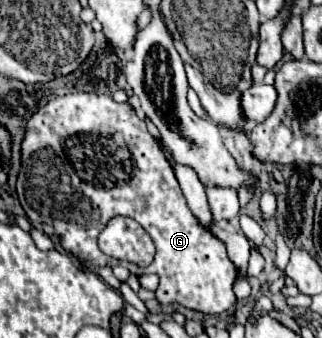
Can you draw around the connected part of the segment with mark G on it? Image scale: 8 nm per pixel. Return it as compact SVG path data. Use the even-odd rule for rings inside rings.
M70 93L48 101L28 121L26 139L22 143L20 183L30 187L28 197L32 201L32 207L50 213L54 221L52 225L56 229L56 235L60 237L62 247L76 259L92 265L114 267L114 259L100 251L98 235L102 229L106 229L106 223L112 217L126 215L138 221L156 245L152 265L144 269L128 265L128 269L136 275L156 273L160 277L160 285L156 289L156 299L160 305L178 303L204 315L224 315L236 307L238 299L232 287L238 277L238 271L228 259L226 245L206 227L202 227L198 219L194 219L160 141L156 141L148 133L146 123L138 119L130 103L116 103L112 97L96 93Z

